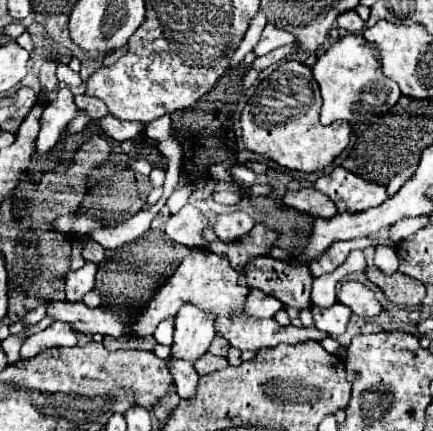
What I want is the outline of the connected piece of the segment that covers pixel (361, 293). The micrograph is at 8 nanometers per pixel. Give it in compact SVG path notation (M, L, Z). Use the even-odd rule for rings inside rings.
M359 281L343 283L337 299L339 303L349 305L349 309L359 317L379 317L385 311L385 307L375 299L373 291Z

